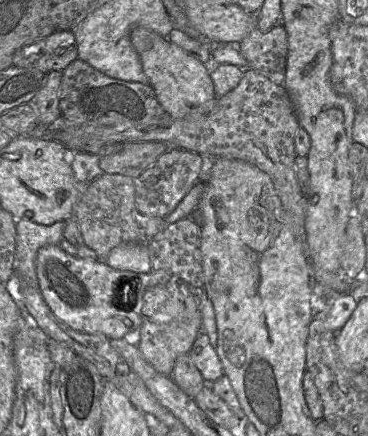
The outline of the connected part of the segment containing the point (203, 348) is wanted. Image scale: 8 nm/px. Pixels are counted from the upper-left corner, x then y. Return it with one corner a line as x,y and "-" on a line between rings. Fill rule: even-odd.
201,330
197,335
188,354
206,383
212,383
225,375
222,362
205,331

